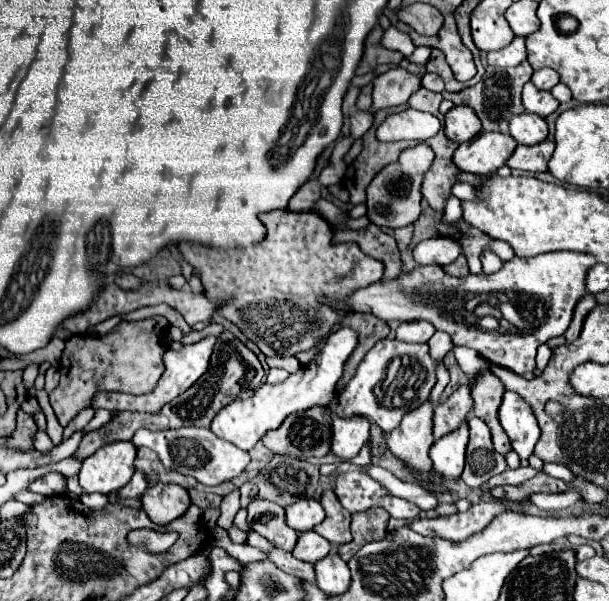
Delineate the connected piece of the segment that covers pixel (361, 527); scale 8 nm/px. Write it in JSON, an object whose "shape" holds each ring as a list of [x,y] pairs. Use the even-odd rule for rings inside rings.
{"shape":[[[369,508],[367,512],[357,512],[351,516],[351,534],[353,540],[349,544],[343,544],[337,548],[341,558],[345,562],[351,560],[351,556],[361,550],[371,540],[383,540],[387,534],[387,522],[389,512],[383,512],[383,508]]]}

